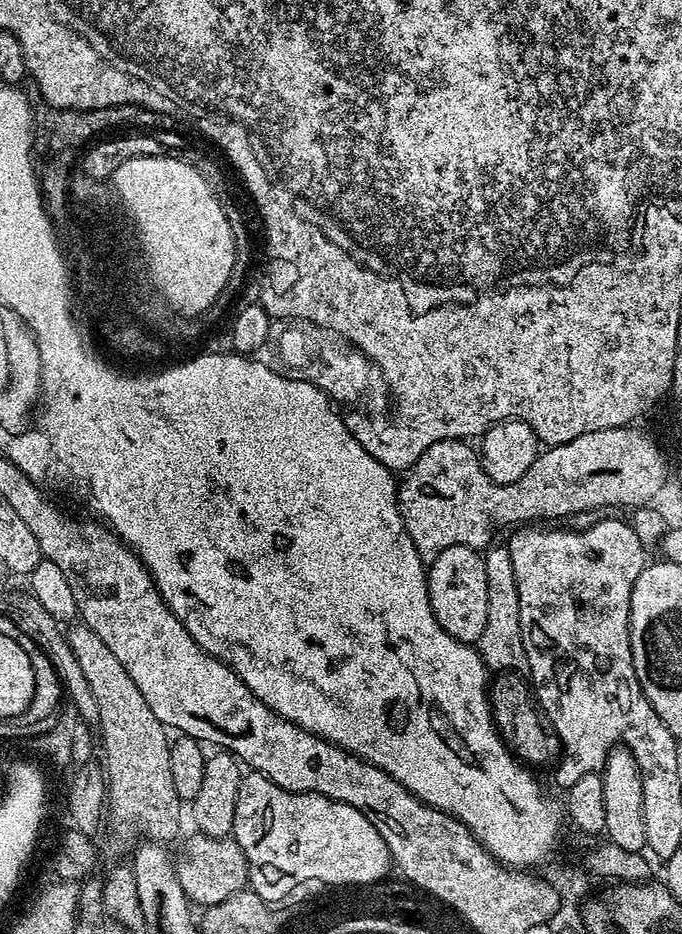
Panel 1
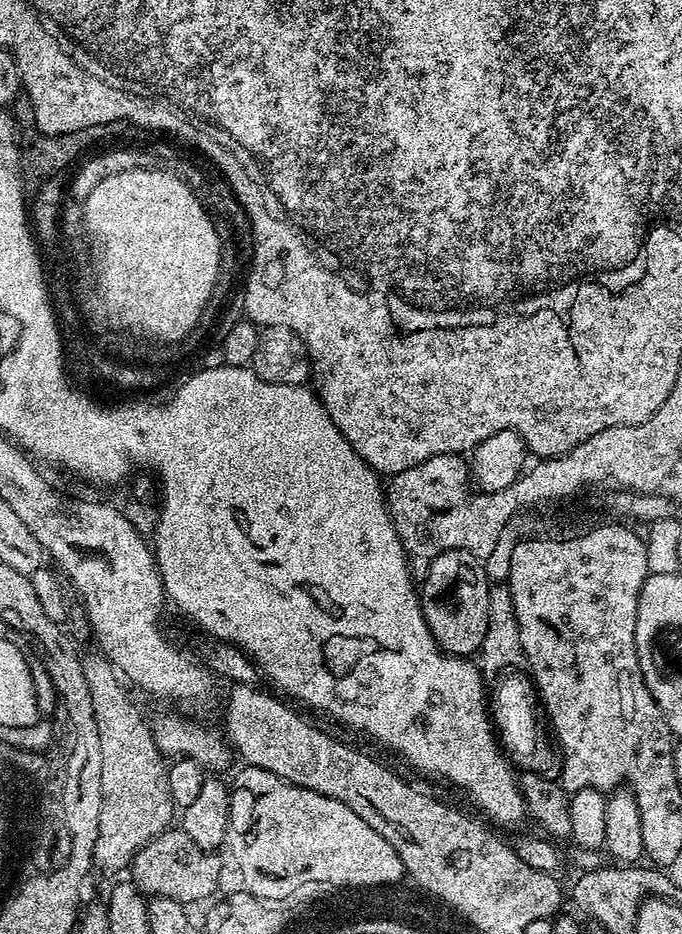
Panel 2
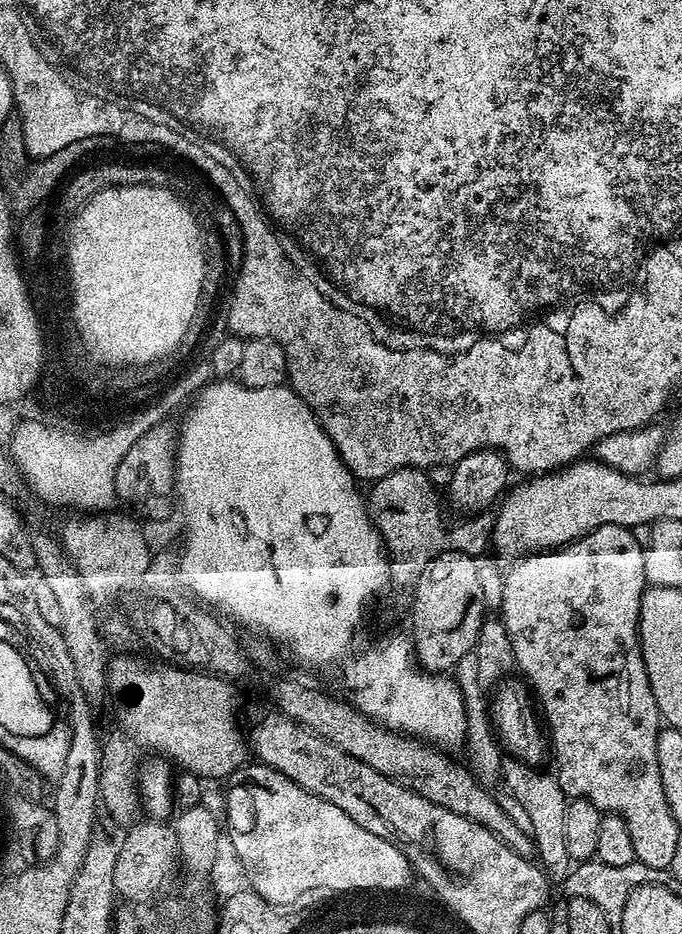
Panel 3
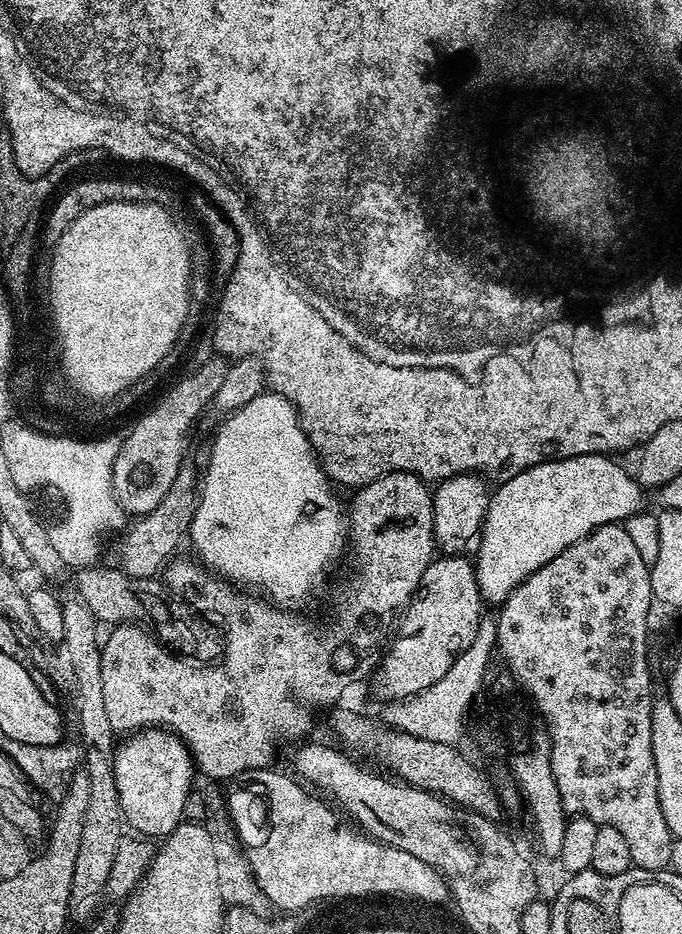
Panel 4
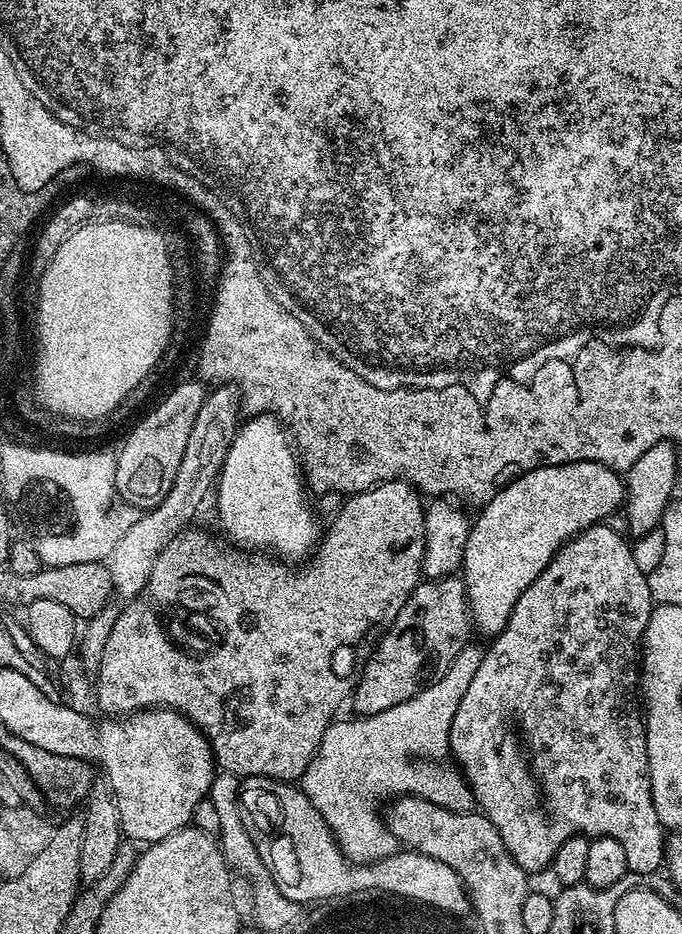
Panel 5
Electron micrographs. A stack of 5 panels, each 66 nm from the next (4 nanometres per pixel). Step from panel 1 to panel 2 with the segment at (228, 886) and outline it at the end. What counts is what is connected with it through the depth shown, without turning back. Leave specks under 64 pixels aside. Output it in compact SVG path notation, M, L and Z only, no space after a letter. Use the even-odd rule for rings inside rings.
M172 826L141 846L130 865L130 880L145 897L164 897L179 901L201 903L216 892L220 884L220 860L216 852L207 852L184 833L183 827Z

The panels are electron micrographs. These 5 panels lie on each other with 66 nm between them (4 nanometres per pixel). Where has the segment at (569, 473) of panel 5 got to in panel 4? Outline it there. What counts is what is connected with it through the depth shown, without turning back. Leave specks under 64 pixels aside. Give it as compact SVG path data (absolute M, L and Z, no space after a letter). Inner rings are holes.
M598 452L547 460L511 473L508 481L491 493L474 555L480 595L489 605L503 605L523 580L558 558L562 550L602 526L624 522L643 506L645 489L616 460Z

